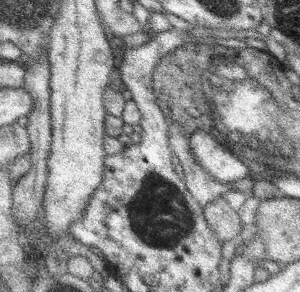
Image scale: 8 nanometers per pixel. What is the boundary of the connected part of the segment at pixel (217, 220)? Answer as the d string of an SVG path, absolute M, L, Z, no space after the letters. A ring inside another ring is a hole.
M221 196L209 202L202 209L202 215L221 245L241 235L240 231L244 225L239 220L236 211L233 211Z

